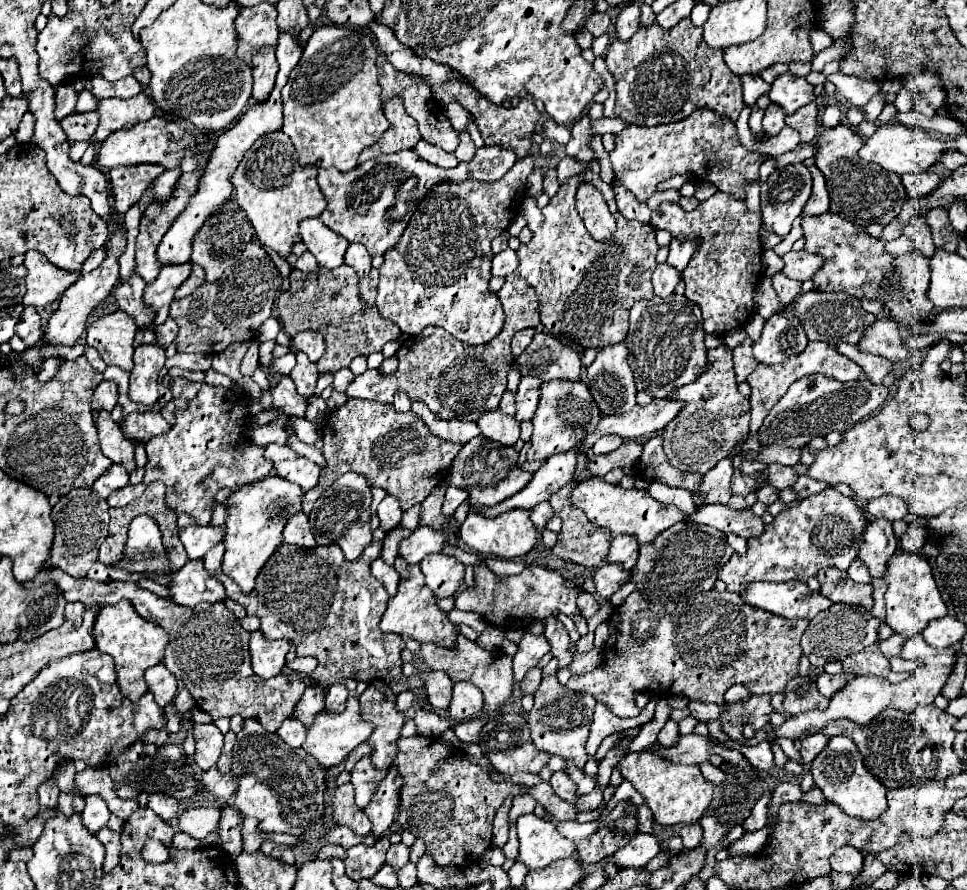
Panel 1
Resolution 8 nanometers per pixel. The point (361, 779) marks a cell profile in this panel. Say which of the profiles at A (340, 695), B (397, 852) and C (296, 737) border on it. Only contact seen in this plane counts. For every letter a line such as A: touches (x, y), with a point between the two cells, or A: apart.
A: apart
B: apart
C: apart

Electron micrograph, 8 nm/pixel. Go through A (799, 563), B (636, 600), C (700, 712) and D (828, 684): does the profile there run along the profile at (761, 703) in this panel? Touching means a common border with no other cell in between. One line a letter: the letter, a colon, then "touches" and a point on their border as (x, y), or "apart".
A: apart
B: touches (761, 694)
C: touches (723, 712)
D: apart

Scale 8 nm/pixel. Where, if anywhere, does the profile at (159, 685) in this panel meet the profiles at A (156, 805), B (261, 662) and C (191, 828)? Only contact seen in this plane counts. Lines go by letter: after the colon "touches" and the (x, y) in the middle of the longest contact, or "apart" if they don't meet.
A: apart
B: apart
C: apart

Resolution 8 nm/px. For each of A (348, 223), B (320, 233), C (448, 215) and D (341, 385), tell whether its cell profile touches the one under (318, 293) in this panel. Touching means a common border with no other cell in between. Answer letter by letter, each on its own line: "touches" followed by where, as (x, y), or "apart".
A: apart
B: touches (332, 268)
C: touches (387, 318)
D: touches (340, 368)

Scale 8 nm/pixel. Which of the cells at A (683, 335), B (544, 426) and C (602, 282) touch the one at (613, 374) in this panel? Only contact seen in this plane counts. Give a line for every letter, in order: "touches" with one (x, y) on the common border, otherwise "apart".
A: touches (630, 366)
B: touches (594, 400)
C: touches (610, 343)

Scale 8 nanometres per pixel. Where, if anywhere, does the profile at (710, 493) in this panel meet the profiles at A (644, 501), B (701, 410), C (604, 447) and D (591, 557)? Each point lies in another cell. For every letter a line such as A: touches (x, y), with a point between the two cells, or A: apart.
A: apart
B: touches (721, 459)
C: apart
D: apart

